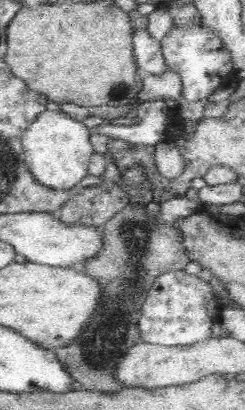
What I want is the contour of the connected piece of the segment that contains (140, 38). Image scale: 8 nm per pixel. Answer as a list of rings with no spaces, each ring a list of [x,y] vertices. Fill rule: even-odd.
[[[136,29],[134,32],[134,55],[143,74],[161,76],[167,72],[168,65],[164,59],[161,44],[153,40],[148,29]]]

